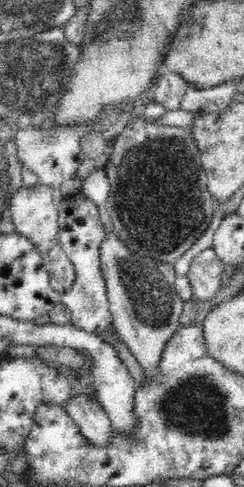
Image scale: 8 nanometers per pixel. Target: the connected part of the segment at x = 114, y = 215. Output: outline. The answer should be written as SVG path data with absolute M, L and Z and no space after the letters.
M144 115L133 118L115 139L114 150L104 170L110 182L110 195L106 201L108 215L114 223L116 235L126 243L132 253L140 253L145 261L154 262L152 259L158 259L174 264L204 237L214 217L217 200L207 188L201 153L190 130L172 124L146 121Z

